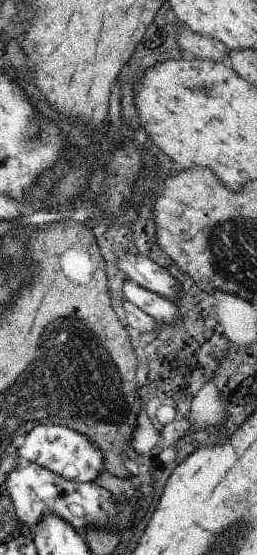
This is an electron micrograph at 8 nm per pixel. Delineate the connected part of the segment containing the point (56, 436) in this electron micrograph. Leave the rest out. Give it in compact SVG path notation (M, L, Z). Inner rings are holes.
M39 425L28 432L27 440L16 452L19 460L37 463L51 472L70 481L90 483L100 476L104 468L104 456L101 449L86 438L84 434L65 425Z

